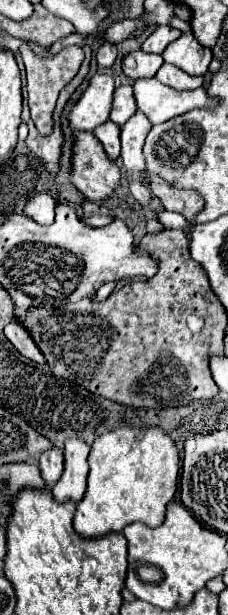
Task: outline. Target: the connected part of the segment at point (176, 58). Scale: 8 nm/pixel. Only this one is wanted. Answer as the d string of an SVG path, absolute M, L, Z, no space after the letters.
M192 32L182 34L178 40L174 40L164 52L164 62L178 66L190 76L204 76L208 72L208 64L212 60L210 48L204 48Z

